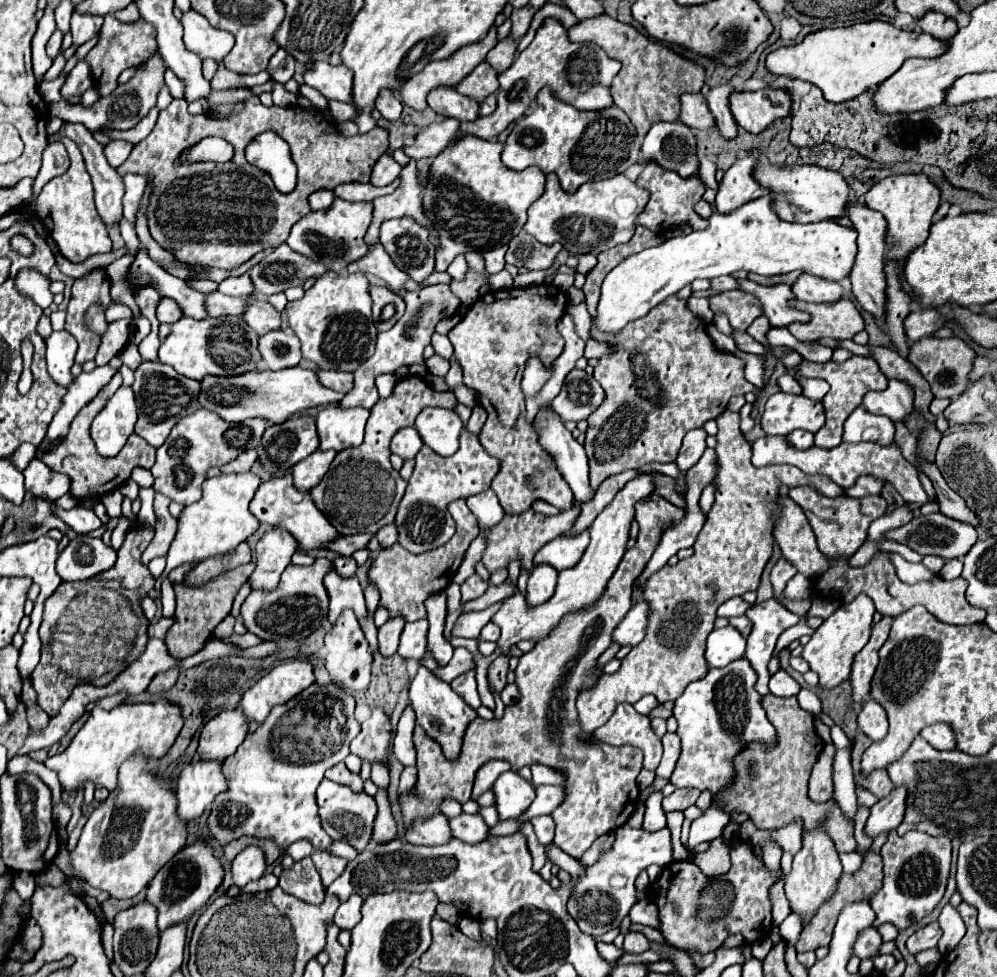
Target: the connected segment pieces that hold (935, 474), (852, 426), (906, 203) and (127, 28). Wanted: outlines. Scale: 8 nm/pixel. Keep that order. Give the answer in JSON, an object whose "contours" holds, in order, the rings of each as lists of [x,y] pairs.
{"contours":[[[[917,460],[917,464],[919,464],[921,470],[931,478],[931,482],[933,482],[933,486],[935,486],[935,490],[937,490],[937,502],[939,502],[941,512],[943,512],[945,516],[951,516],[953,520],[963,520],[963,522],[967,522],[967,524],[971,524],[971,526],[977,528],[977,526],[979,526],[979,518],[967,508],[965,500],[947,486],[947,482],[945,482],[943,476],[939,474],[937,466],[935,466],[933,462],[927,462],[927,464],[925,464],[925,462],[919,462],[919,460]]],[[[857,408],[845,422],[843,442],[879,442],[881,446],[891,446],[895,426],[885,416],[869,414],[865,408]]],[[[901,174],[901,176],[885,178],[883,182],[875,184],[865,194],[865,204],[871,210],[883,214],[887,220],[885,236],[887,236],[889,250],[885,252],[885,260],[893,260],[899,266],[903,266],[909,252],[921,246],[923,240],[927,240],[929,236],[929,226],[939,206],[939,190],[923,174]]],[[[105,16],[103,28],[101,28],[101,40],[99,44],[87,54],[87,62],[91,66],[91,74],[95,78],[95,86],[101,96],[109,96],[117,88],[117,78],[125,68],[139,66],[147,62],[151,54],[157,52],[157,42],[155,42],[155,28],[143,20],[137,20],[133,24],[123,24],[115,20],[113,16]]]]}

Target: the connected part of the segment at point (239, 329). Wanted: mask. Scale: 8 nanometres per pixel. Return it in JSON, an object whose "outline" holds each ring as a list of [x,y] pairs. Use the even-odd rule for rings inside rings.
{"outline":[[[183,316],[179,322],[171,326],[171,334],[161,342],[158,360],[169,364],[177,370],[177,374],[185,374],[187,378],[205,378],[205,376],[239,376],[245,372],[259,370],[261,354],[257,350],[257,334],[243,322],[239,316],[223,316],[223,318],[205,318],[193,320]]]}

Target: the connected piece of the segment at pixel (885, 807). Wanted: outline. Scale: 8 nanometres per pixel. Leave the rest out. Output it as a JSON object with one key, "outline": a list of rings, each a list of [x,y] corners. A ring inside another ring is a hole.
{"outline":[[[895,786],[889,796],[881,798],[871,808],[871,816],[865,824],[867,836],[875,838],[881,832],[889,832],[889,830],[897,828],[903,820],[903,814],[905,814],[905,800],[907,800],[907,788],[905,786]]]}

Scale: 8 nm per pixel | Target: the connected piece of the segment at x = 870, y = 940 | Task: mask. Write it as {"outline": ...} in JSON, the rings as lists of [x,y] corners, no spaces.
{"outline":[[[867,928],[863,932],[859,932],[859,938],[855,940],[855,946],[853,946],[853,956],[857,958],[871,958],[879,946],[883,944],[881,940],[881,934],[875,930],[875,928]]]}

